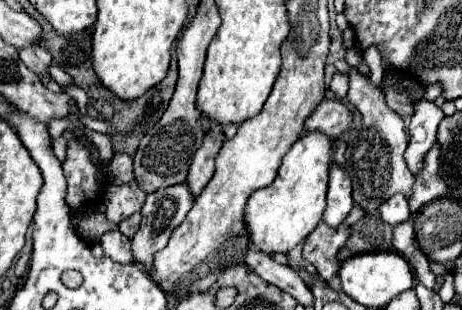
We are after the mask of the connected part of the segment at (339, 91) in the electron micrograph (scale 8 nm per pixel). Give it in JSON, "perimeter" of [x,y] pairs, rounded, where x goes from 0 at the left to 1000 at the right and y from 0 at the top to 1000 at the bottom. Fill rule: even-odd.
{"perimeter":[[[727,232],[723,252],[719,252],[719,265],[714,265],[714,290],[727,303],[732,323],[749,316],[749,303],[753,303],[753,258],[749,258],[749,239]]]}

